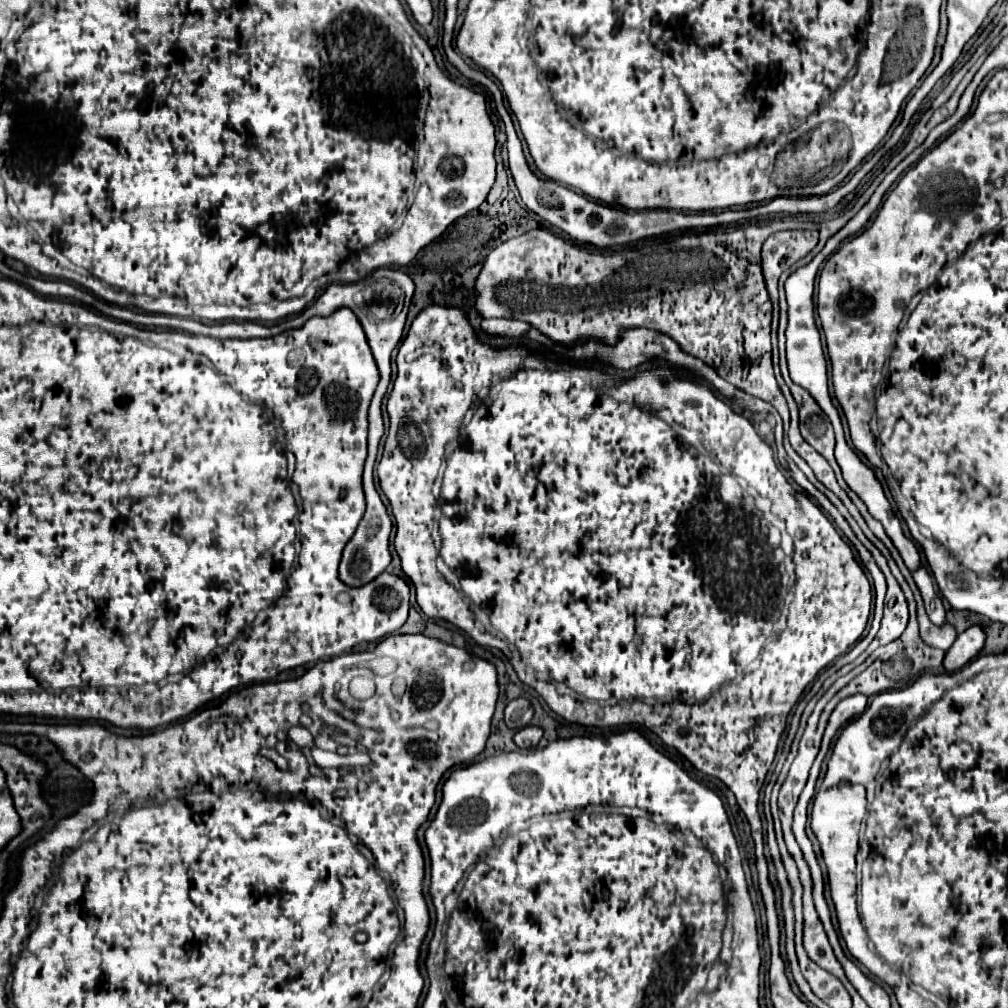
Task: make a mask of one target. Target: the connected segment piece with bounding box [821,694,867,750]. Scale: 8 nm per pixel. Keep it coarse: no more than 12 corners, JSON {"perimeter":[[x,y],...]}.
{"perimeter":[[853,694],[833,710],[821,748],[829,750],[833,736],[843,724],[859,716],[867,696]]}

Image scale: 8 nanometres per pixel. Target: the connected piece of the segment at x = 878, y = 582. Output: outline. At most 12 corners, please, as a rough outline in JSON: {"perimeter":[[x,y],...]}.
{"perimeter":[[875,562],[865,566],[875,584],[875,616],[879,618],[885,598],[885,576]]}

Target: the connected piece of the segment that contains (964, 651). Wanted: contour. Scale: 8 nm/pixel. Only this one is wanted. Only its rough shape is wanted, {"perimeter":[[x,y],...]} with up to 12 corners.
{"perimeter":[[979,626],[961,632],[943,666],[955,672],[969,664],[985,644]]}

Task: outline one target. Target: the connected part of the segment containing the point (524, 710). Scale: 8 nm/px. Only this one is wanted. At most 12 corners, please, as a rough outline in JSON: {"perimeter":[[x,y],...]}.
{"perimeter":[[527,698],[511,700],[505,708],[505,724],[519,730],[533,718]]}

